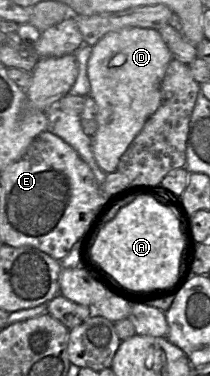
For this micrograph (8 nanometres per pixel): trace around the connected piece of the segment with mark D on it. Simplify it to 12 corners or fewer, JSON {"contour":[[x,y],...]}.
{"contour":[[157,30],[91,47],[92,151],[116,172],[159,108],[173,55]]}

